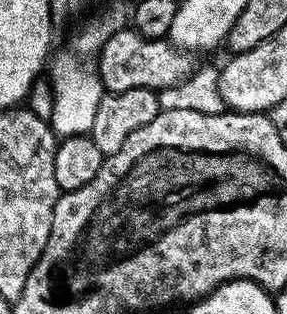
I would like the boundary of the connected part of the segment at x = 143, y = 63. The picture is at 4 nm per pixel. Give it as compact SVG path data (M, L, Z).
M123 29L112 34L96 55L98 67L96 74L101 79L103 88L113 93L124 89L148 89L159 93L167 87L177 87L196 70L191 56L181 47L175 47L166 39L146 39L133 29Z

